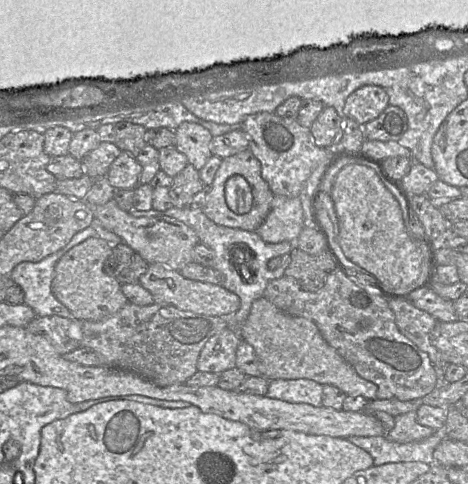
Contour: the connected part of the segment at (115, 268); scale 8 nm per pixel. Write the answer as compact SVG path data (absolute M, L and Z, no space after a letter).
M123 242L113 244L113 252L104 263L106 274L115 277L121 284L139 283L140 277L148 270L149 263L135 250Z

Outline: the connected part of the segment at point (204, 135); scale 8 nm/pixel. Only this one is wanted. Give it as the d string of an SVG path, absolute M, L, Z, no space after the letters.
M184 122L176 128L175 138L176 149L186 156L188 164L200 171L212 156L210 131L199 124Z

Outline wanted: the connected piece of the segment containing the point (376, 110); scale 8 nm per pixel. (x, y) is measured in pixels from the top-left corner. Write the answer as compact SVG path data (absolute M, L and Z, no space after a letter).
M365 85L351 93L344 104L344 115L360 126L376 119L389 105L385 90L375 85Z

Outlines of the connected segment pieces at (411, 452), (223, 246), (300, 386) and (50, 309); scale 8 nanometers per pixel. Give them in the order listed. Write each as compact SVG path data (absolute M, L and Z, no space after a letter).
M445 425L421 441L397 443L390 441L386 436L360 437L351 436L347 440L368 452L374 466L398 462L424 462L437 464L433 457L434 449L446 438Z
M171 207L164 211L152 208L147 211L131 211L130 213L135 217L169 216L183 222L195 231L199 243L206 245L214 253L213 268L220 276L220 284L240 298L240 308L231 316L232 321L240 325L248 318L252 303L258 298L264 297L264 292L268 283L284 276L284 266L274 271L269 270L267 267L268 261L276 256L290 254L291 250L295 247L294 243L286 241L280 243L267 243L261 239L257 232L217 225L205 215L203 210L193 210L188 207Z
M310 379L269 380L266 396L290 403L306 403L315 407L322 406L323 386Z
M94 223L76 233L70 242L57 252L38 262L22 262L11 271L10 278L24 292L24 304L33 309L36 317L53 315L71 317L69 310L51 291L55 266L72 247L93 236L96 236Z

